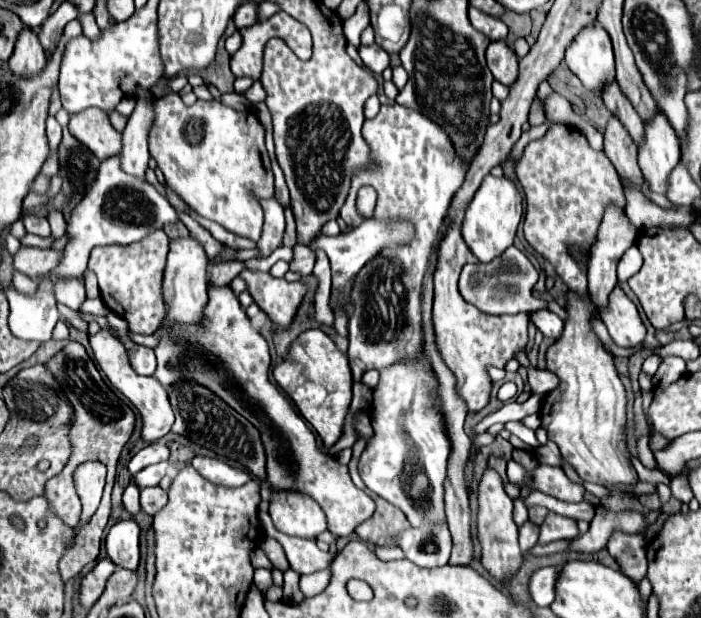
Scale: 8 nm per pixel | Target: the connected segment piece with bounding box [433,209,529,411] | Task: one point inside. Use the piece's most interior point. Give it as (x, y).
(468, 340)

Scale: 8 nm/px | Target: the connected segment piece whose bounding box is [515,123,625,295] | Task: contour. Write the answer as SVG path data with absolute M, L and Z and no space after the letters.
M555 123L547 129L547 133L541 139L531 141L521 159L515 165L515 173L519 179L519 185L523 187L525 193L525 219L523 219L523 233L527 243L539 253L543 255L557 271L557 275L567 283L569 289L573 289L579 295L587 293L587 271L583 271L573 257L569 255L569 247L571 245L579 245L585 251L591 249L591 245L595 243L595 233L599 227L599 221L603 217L605 205L615 203L615 205L625 205L625 197L623 197L623 189L619 183L619 175L615 171L615 167L611 167L611 161L605 157L605 153L593 151L585 139L583 133L579 133L573 127Z

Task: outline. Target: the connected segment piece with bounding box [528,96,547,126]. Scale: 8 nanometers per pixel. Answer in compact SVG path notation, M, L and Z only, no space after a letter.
M536 96L530 108L528 122L531 126L536 126L544 123L546 120L543 108Z

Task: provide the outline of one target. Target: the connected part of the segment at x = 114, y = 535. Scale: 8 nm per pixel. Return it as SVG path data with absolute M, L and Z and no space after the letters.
M133 519L115 523L105 539L107 557L129 571L135 571L139 565L139 525Z

